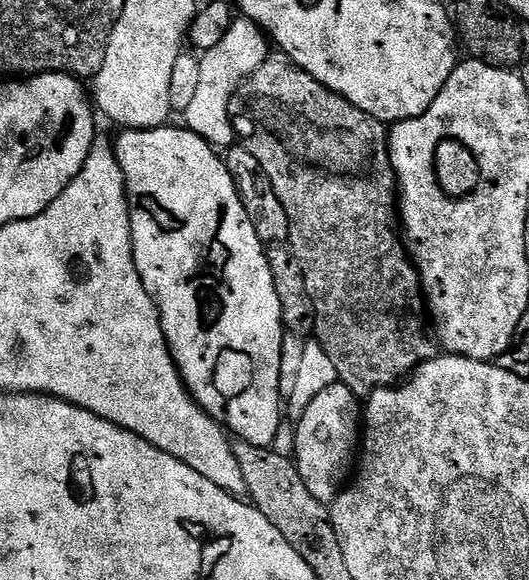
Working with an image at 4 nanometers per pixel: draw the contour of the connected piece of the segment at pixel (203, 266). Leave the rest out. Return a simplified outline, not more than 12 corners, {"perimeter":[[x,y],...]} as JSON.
{"perimeter":[[115,141],[133,263],[193,401],[281,430],[285,326],[224,157]]}

